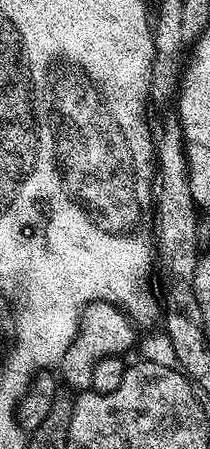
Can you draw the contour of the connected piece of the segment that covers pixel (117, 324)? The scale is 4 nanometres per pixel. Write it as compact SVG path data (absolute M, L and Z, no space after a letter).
M113 303L86 305L84 311L79 315L77 335L71 341L67 353L61 358L59 364L59 375L64 386L77 393L90 390L91 372L95 370L95 365L99 365L99 361L103 361L103 357L124 356L125 351L131 350L132 347L134 350L139 334L137 335L133 326L135 326L134 320Z

